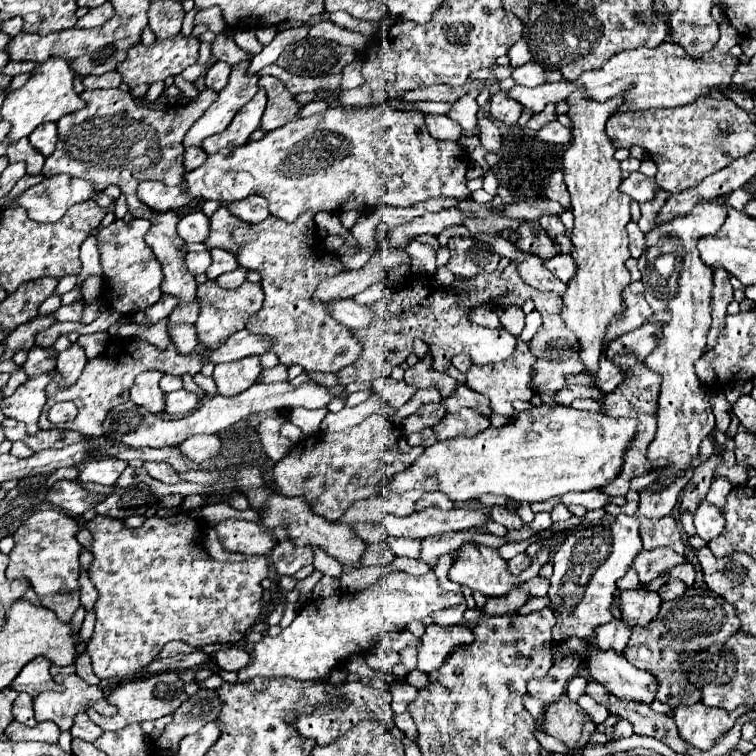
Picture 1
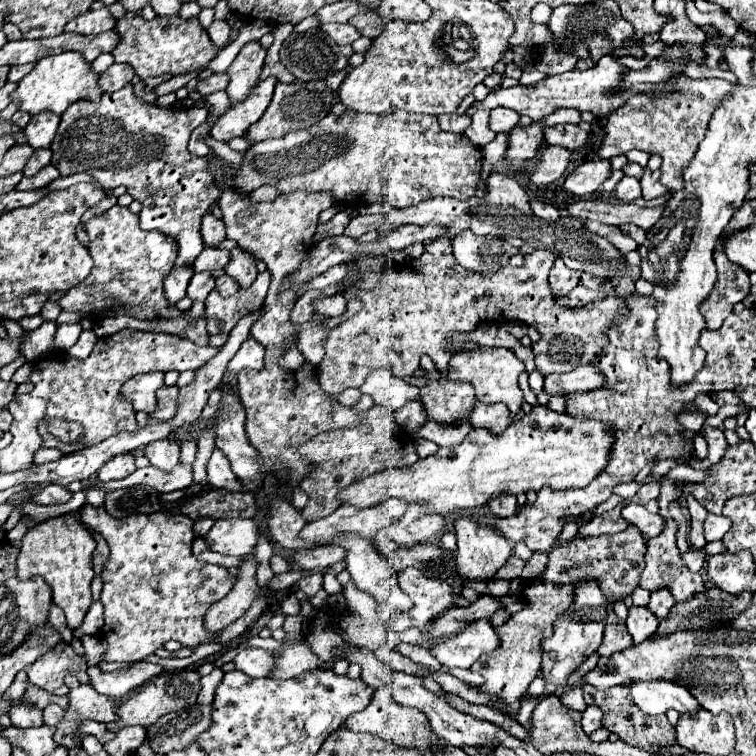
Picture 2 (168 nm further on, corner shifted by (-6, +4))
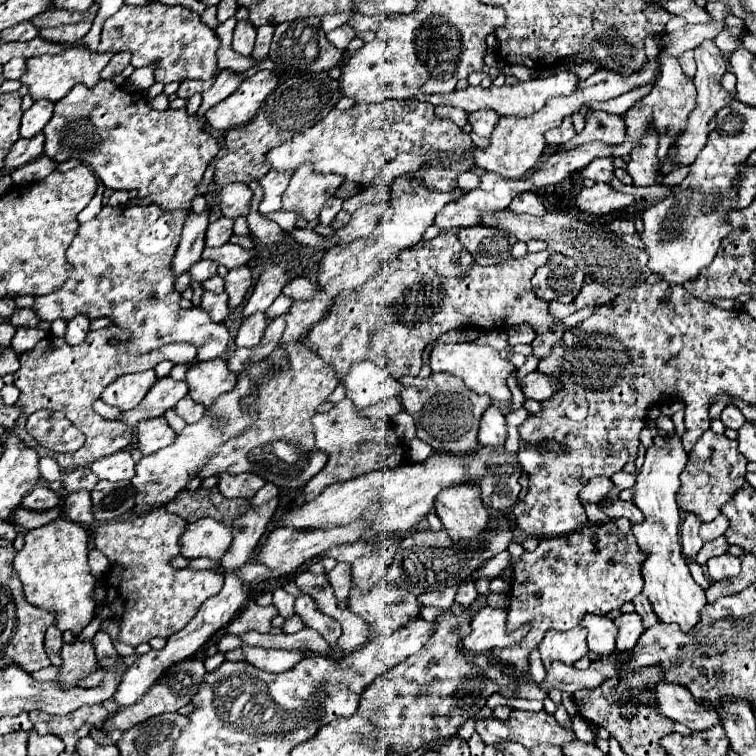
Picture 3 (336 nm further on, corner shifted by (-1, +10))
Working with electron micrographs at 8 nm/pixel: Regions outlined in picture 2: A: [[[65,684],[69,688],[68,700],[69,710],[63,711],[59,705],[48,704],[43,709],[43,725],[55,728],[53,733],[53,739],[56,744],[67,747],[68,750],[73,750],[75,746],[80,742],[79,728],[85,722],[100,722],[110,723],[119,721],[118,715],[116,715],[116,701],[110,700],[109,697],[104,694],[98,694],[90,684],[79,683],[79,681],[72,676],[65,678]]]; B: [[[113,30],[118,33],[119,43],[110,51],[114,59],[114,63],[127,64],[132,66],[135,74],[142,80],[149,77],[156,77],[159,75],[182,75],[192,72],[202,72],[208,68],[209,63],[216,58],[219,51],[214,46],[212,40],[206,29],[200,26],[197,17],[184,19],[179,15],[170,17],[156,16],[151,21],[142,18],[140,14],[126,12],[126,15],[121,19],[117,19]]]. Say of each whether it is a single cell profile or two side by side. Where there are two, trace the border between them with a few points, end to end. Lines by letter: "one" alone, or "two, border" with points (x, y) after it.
A: one
B: one

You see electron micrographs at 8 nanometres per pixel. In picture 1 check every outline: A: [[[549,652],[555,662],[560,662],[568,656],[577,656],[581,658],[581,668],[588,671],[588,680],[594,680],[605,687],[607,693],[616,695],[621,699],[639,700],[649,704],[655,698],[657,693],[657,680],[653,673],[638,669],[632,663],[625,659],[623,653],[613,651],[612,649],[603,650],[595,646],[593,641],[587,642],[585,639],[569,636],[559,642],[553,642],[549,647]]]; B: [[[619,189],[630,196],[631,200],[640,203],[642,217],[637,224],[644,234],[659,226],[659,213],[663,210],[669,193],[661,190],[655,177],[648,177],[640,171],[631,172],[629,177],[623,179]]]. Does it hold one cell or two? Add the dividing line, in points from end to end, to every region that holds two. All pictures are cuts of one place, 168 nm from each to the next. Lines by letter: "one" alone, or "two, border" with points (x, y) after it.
A: one
B: two, border (661, 190), (653, 198), (640, 204)

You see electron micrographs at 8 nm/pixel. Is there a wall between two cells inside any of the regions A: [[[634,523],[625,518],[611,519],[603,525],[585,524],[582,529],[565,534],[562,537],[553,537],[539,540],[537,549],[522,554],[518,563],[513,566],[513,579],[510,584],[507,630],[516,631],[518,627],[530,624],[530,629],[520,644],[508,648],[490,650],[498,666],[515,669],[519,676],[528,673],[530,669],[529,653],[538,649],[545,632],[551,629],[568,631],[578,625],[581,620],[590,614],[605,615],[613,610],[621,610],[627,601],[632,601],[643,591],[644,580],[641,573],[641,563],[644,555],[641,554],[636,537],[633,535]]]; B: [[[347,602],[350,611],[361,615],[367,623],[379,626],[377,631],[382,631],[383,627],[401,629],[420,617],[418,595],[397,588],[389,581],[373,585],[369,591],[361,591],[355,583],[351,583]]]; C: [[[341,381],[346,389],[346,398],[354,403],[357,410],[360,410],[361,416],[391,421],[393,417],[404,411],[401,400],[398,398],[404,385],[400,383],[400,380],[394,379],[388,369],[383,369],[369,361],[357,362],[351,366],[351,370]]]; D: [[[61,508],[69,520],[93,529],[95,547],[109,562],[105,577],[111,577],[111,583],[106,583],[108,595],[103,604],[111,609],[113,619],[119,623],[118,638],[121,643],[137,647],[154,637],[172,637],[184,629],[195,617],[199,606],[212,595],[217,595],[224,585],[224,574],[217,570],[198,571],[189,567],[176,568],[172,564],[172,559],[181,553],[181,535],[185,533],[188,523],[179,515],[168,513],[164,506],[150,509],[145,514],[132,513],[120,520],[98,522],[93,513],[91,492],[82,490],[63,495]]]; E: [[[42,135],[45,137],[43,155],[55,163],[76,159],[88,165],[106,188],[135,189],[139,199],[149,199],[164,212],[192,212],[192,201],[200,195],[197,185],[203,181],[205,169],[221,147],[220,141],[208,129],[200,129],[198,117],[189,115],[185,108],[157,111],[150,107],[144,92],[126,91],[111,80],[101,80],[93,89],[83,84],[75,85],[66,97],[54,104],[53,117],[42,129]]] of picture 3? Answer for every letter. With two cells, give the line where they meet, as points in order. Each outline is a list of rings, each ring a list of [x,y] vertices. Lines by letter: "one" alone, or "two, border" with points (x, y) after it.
A: one
B: one
C: two, border (397, 398), (384, 398), (360, 410)
D: one
E: one

